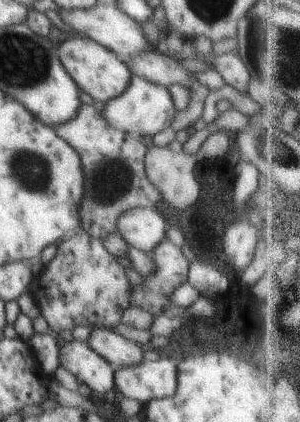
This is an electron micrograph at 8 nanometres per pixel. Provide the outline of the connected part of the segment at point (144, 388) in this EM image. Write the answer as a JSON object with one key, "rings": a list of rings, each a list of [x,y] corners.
{"rings":[[[159,359],[157,361],[145,360],[130,367],[120,368],[114,371],[114,387],[124,395],[126,399],[140,401],[143,406],[152,399],[162,399],[171,396],[176,389],[177,362],[173,359]]]}

